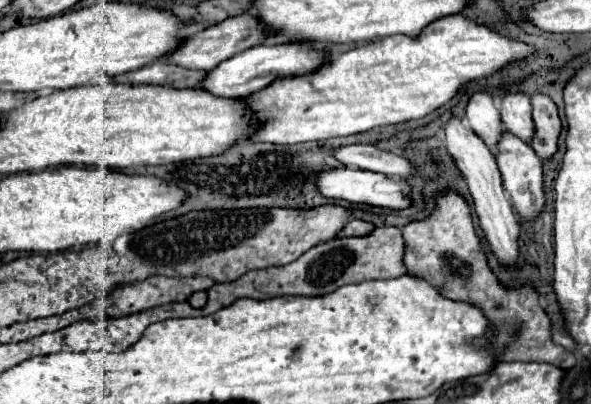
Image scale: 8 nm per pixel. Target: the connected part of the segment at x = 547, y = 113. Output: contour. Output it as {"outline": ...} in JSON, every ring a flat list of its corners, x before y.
{"outline":[[548,95,532,97,532,119,536,125,532,149,542,161,548,161,558,151,558,137,562,131,556,105]]}

